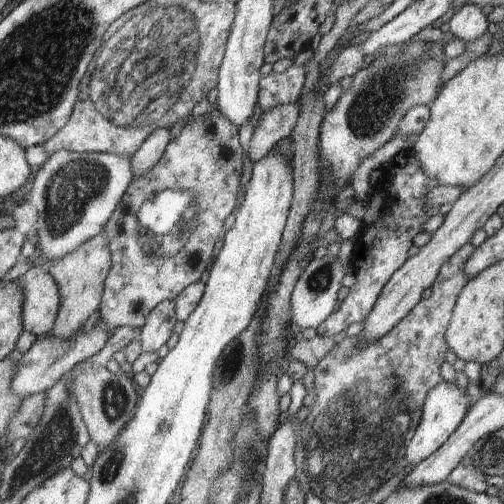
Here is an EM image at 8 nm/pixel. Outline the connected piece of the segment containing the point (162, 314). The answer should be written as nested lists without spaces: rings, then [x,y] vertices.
[[[166,300],[155,307],[139,336],[144,352],[165,352],[165,344],[173,336],[173,328],[177,324],[177,315],[176,301]]]

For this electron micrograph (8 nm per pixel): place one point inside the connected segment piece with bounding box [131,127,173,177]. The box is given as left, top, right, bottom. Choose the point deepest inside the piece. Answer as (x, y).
(154, 147)

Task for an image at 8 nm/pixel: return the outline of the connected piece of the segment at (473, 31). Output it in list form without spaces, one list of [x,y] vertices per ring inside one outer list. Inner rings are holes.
[[[467,3],[448,20],[449,31],[466,43],[481,36],[485,31],[492,30],[489,22],[480,9],[472,3]]]

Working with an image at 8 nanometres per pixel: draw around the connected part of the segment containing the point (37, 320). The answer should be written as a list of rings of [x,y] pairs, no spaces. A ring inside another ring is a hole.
[[[43,266],[32,267],[16,281],[25,295],[23,324],[37,338],[51,336],[62,306],[62,295],[56,280]]]

